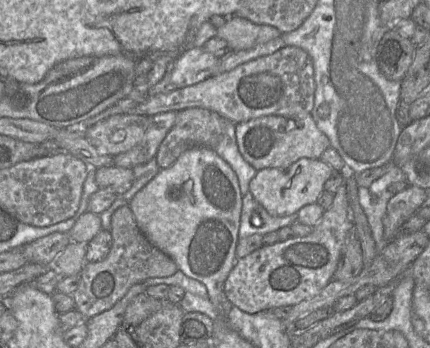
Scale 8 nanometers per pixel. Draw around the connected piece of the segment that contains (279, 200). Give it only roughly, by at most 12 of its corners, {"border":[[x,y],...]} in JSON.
{"border":[[301,158],[257,171],[253,198],[272,216],[317,202],[334,170]]}

